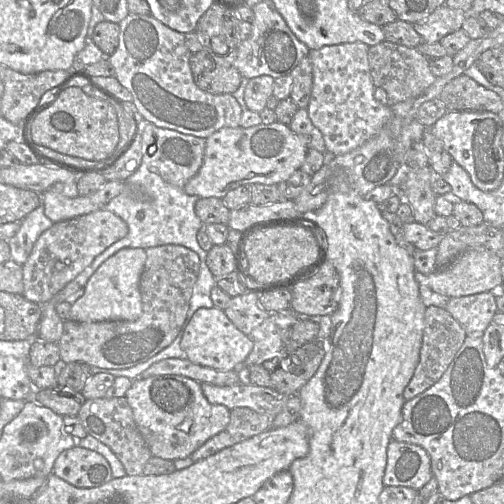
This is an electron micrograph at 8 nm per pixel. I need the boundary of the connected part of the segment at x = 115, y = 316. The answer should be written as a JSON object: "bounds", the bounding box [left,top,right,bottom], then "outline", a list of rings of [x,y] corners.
{"bounds":[68,248,146,322],"outline":[[[123,248],[104,261],[89,278],[84,294],[71,305],[68,320],[78,322],[134,321],[142,314],[140,278],[146,262],[146,250]]]}

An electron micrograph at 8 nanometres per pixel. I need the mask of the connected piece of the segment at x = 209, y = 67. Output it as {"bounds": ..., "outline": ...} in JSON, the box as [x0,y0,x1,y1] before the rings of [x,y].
{"bounds":[189,48,242,94],"outline":[[[237,48],[228,54],[216,54],[202,50],[191,55],[189,64],[195,84],[211,94],[232,94],[242,82],[235,67]]]}

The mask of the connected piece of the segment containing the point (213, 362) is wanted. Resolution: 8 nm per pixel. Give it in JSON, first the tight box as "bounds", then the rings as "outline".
{"bounds":[180,308,253,371],"outline":[[[218,308],[197,309],[181,331],[180,347],[194,364],[220,371],[238,369],[253,348],[251,339],[242,333]]]}

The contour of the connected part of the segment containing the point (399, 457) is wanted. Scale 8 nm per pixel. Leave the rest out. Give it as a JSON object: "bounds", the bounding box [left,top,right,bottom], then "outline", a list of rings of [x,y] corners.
{"bounds":[384,440,432,491],"outline":[[[396,440],[389,443],[384,486],[404,486],[419,491],[432,477],[431,459],[424,448]]]}

